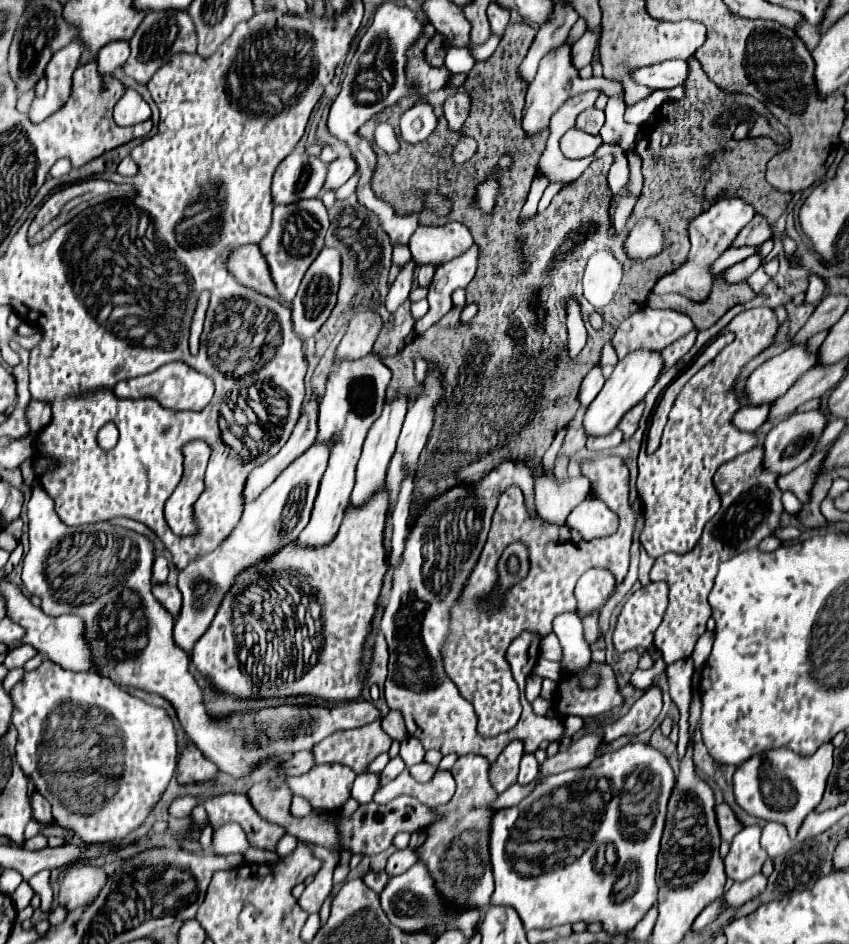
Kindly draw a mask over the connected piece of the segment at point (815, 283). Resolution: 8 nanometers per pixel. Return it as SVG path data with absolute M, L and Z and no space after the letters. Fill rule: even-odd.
M809 275L809 289L807 289L807 297L805 303L815 303L825 291L825 281L819 275Z

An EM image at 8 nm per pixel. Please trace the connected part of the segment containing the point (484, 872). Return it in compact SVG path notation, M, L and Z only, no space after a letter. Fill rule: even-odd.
M479 755L459 757L451 773L457 781L457 791L449 805L435 809L443 815L443 819L429 827L429 839L421 847L421 861L431 867L431 875L435 875L435 883L439 883L439 891L443 891L451 903L479 903L479 907L485 907L493 895L493 875L487 847L493 811L487 811L487 803L495 799L497 791L489 783L489 765Z

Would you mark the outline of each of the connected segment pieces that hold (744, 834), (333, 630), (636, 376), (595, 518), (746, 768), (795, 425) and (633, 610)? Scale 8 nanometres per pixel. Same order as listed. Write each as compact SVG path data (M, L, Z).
M745 827L733 841L725 857L725 873L733 881L745 881L755 873L761 873L761 867L767 859L767 853L759 845L761 827Z
M383 485L367 503L361 507L355 507L349 503L345 517L341 521L341 527L335 535L335 539L323 547L305 547L299 545L299 541L291 541L279 551L275 551L271 557L259 563L259 575L275 573L275 571L299 571L301 575L307 575L307 583L311 583L311 589L315 591L319 605L321 605L321 619L323 619L323 645L319 651L319 661L315 667L311 667L301 679L297 679L293 685L283 685L283 691L291 691L291 695L317 695L333 701L349 701L357 699L365 685L365 669L363 669L363 649L365 641L371 633L371 621L377 609L377 599L381 593L383 577L387 573L385 559L387 551L384 545L385 519L389 511L389 491Z
M637 349L637 351L631 351L629 355L625 355L615 365L615 369L609 375L609 379L605 381L601 393L595 397L595 401L589 405L589 409L585 413L583 425L585 425L587 435L607 435L607 433L611 433L617 427L617 423L621 421L621 417L631 407L635 407L639 401L643 401L647 391L657 383L661 371L663 371L663 357L657 351Z
M595 499L583 501L567 519L567 525L577 529L585 540L612 535L617 530L617 523L617 515Z
M831 743L819 747L817 753L811 757L801 757L787 749L765 751L765 755L751 757L747 763L737 767L733 775L735 799L747 813L765 821L785 825L789 835L795 837L803 819L821 803L831 767L833 767Z
M821 411L793 413L789 419L781 421L775 429L769 431L769 435L765 439L765 467L773 473L785 475L785 473L793 471L795 467L799 467L801 463L805 463L813 455L821 435L823 435L825 425L827 425L827 417Z
M664 581L651 582L629 597L619 613L613 633L613 645L617 653L653 643L653 633L668 606L668 592L669 587Z

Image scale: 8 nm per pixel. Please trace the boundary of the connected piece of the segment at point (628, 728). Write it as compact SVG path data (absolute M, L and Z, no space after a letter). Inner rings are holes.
M657 687L645 691L643 697L629 709L629 713L623 719L605 727L605 735L603 735L605 741L615 741L623 735L639 735L647 731L659 717L661 707L663 707L661 691Z

